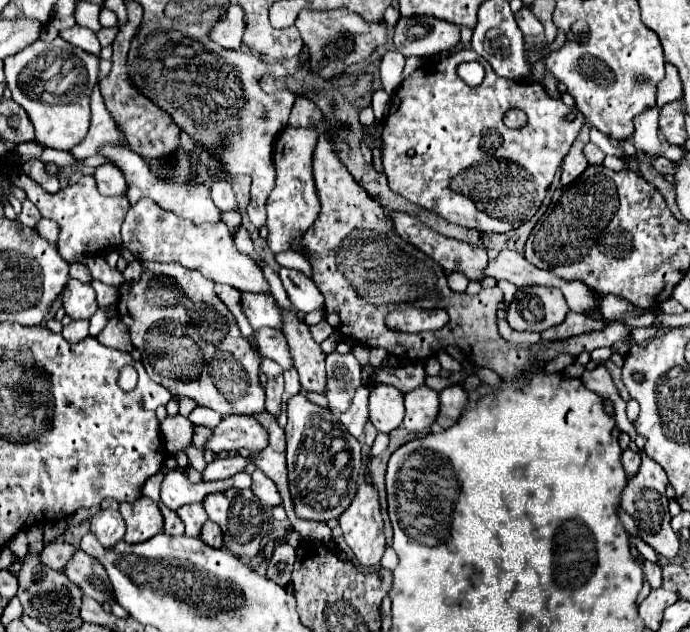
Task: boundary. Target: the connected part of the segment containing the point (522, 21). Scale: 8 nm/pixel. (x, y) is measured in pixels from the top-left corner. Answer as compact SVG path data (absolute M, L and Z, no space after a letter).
M524 7L522 11L518 11L516 15L516 23L518 23L518 27L522 29L522 33L524 35L530 35L530 37L538 37L538 35L542 35L544 33L544 27L542 27L542 23Z

